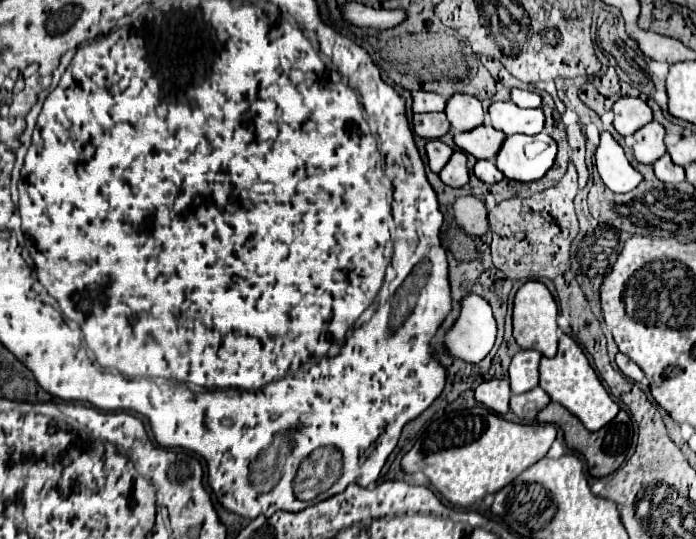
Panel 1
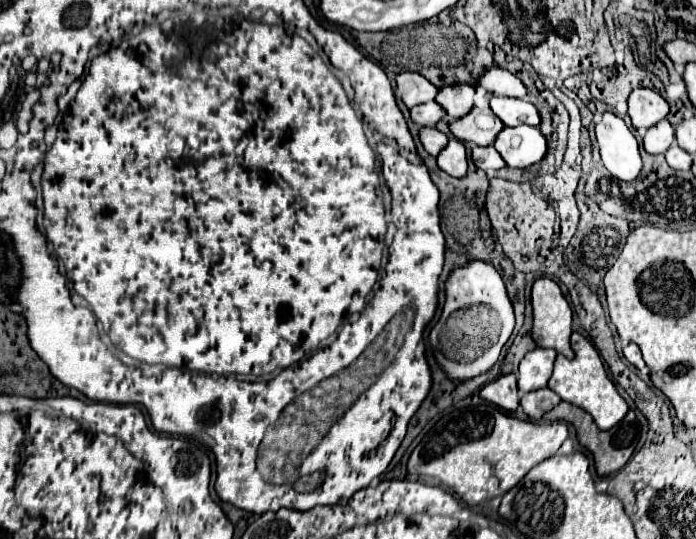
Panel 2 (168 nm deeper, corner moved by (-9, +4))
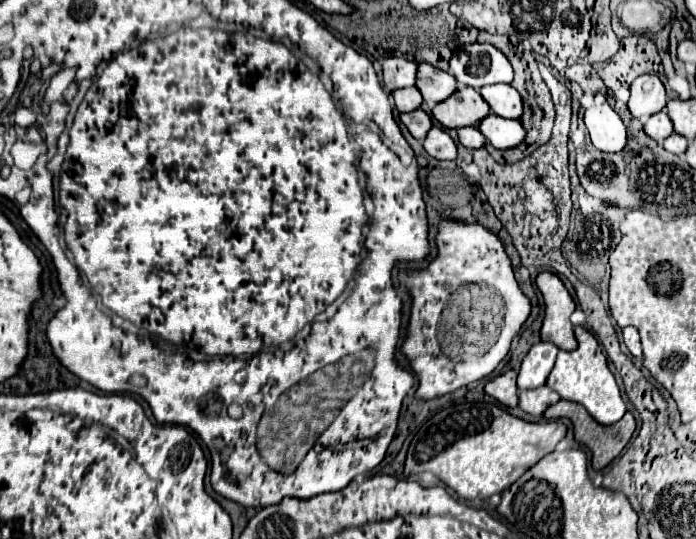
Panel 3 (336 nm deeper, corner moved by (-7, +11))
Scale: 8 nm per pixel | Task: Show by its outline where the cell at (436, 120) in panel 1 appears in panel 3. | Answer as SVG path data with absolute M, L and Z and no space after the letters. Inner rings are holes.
M403 88L393 92L393 98L399 112L413 112L423 104L423 96L417 92L417 88Z

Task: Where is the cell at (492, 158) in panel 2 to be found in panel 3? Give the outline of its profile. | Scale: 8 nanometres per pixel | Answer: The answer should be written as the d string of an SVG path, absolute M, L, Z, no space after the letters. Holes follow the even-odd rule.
M459 128L459 142L469 150L479 150L485 146L485 136L477 128Z

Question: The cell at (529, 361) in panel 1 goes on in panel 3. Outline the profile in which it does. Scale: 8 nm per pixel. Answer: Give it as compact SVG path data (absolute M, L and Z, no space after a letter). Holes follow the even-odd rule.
M537 342L535 346L531 346L531 350L525 354L525 358L521 362L517 386L521 390L543 386L555 364L557 352L559 352L559 348L551 342Z

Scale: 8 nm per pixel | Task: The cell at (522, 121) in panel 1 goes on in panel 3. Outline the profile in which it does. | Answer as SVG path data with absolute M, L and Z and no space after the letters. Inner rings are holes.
M507 84L483 86L481 96L491 106L493 114L501 118L519 120L523 116L523 98L513 86L507 86Z

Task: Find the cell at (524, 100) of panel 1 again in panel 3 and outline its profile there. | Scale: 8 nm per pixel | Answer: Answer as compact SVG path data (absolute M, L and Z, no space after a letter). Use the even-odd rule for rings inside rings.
M467 44L467 50L453 54L449 72L457 78L457 86L471 86L475 90L489 84L511 84L513 68L509 60L491 44Z

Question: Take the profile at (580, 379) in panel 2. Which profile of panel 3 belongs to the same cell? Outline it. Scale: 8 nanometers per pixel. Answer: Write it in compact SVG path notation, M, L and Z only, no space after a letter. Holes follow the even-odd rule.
M583 326L575 328L575 338L579 342L577 350L573 350L573 352L559 350L557 362L555 362L555 366L547 378L547 386L553 388L561 398L583 404L587 408L587 412L599 424L609 426L609 424L621 420L623 414L627 412L625 402L623 402L621 392L619 392L619 386L615 382L615 376L607 368L607 358L603 354L603 348L599 346L597 338Z

